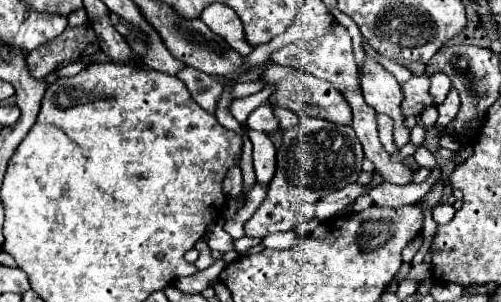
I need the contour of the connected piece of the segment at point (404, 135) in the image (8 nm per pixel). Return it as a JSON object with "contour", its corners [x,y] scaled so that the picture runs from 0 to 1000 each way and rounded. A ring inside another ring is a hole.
{"contour":[[[731,175],[719,228],[719,268],[731,341],[754,374],[770,374],[786,394],[786,474],[800,493],[818,467],[818,434],[802,414],[806,387],[798,381],[798,341],[806,315],[790,255],[778,235],[770,235],[743,182]]]}

